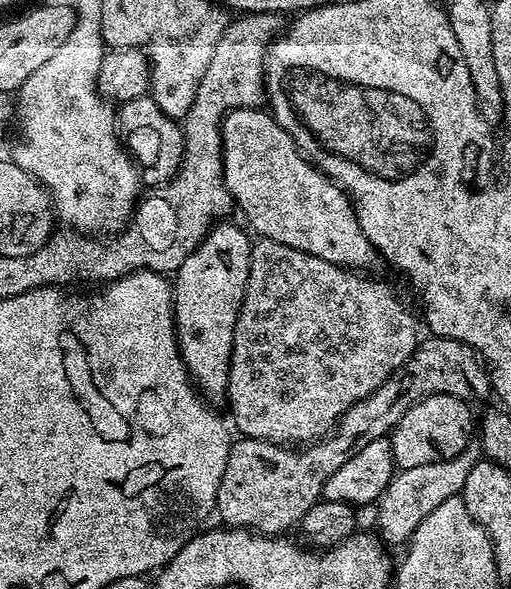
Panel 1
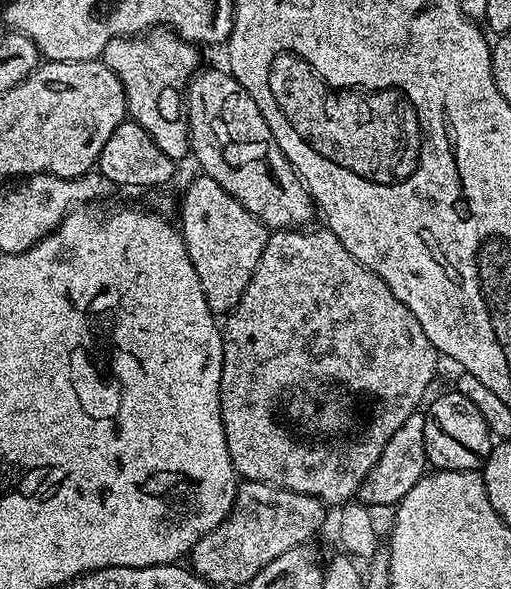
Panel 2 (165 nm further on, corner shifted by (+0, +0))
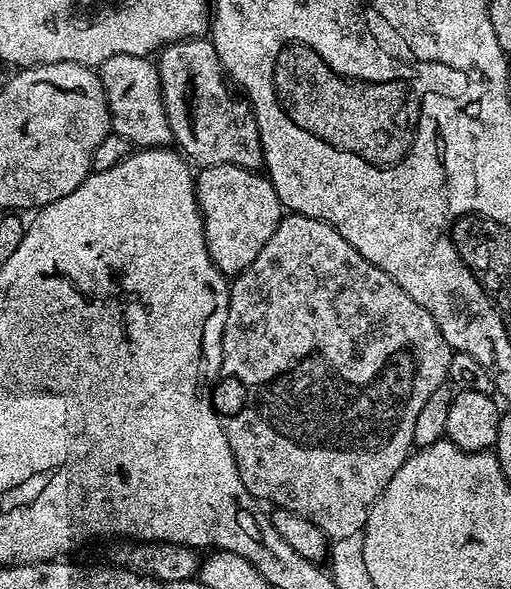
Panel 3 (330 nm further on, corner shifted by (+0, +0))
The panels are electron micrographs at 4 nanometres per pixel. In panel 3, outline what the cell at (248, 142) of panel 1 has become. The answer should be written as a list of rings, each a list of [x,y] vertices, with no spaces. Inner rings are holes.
[[[211,39],[179,40],[177,44],[165,44],[159,49],[159,56],[160,85],[164,95],[166,118],[172,131],[173,141],[177,145],[180,143],[179,151],[196,166],[233,164],[253,170],[259,169],[264,163],[264,155],[256,125],[256,115],[252,113],[252,106],[247,99],[238,94],[237,89],[230,83]]]

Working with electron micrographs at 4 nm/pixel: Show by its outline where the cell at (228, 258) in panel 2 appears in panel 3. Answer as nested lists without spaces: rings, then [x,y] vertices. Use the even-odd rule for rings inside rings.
[[[205,164],[195,173],[195,177],[196,197],[204,223],[206,250],[210,254],[214,266],[218,266],[218,270],[223,276],[235,278],[243,268],[250,266],[250,262],[254,262],[254,258],[258,258],[262,246],[266,246],[266,242],[270,242],[270,234],[274,234],[274,230],[278,230],[281,220],[286,215],[286,209],[281,204],[272,181],[268,179],[267,175],[251,168],[233,164]]]

